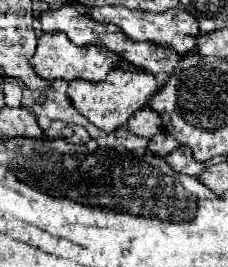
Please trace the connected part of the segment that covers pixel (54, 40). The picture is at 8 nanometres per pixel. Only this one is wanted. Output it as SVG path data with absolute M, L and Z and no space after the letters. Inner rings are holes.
M43 33L37 41L37 49L33 53L33 57L29 59L29 63L33 65L35 73L43 79L87 79L87 81L103 81L107 77L107 73L119 63L119 57L115 53L111 53L109 49L105 49L103 45L85 45L85 47L77 47L73 45L65 33Z

